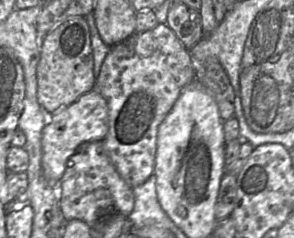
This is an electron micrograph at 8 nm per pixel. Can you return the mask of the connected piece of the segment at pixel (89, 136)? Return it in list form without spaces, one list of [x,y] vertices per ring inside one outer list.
[[[96,88],[71,105],[48,115],[48,121],[42,131],[42,166],[48,182],[58,186],[67,161],[77,152],[77,147],[82,143],[102,142],[108,132],[108,126],[107,102]]]

